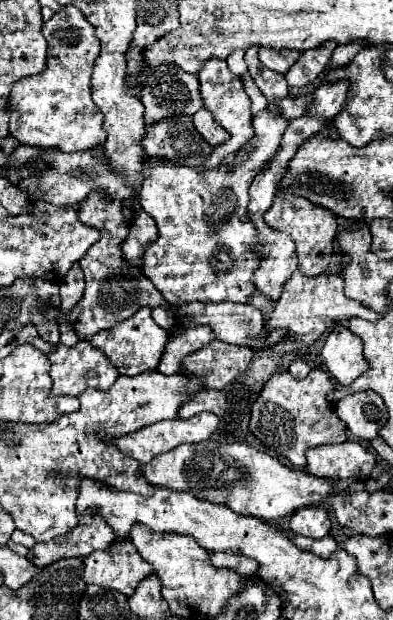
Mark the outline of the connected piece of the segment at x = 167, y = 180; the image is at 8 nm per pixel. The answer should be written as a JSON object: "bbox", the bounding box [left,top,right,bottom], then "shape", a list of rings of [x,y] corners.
{"bbox":[139,111,289,307],"shape":[[[259,111],[253,119],[255,137],[237,155],[233,171],[225,171],[223,165],[213,171],[195,171],[153,161],[151,175],[139,189],[139,203],[155,219],[159,237],[147,247],[141,267],[171,307],[191,301],[247,303],[255,293],[251,275],[261,259],[253,253],[257,229],[247,217],[247,191],[259,167],[279,149],[287,125],[289,119],[281,113]]]}

